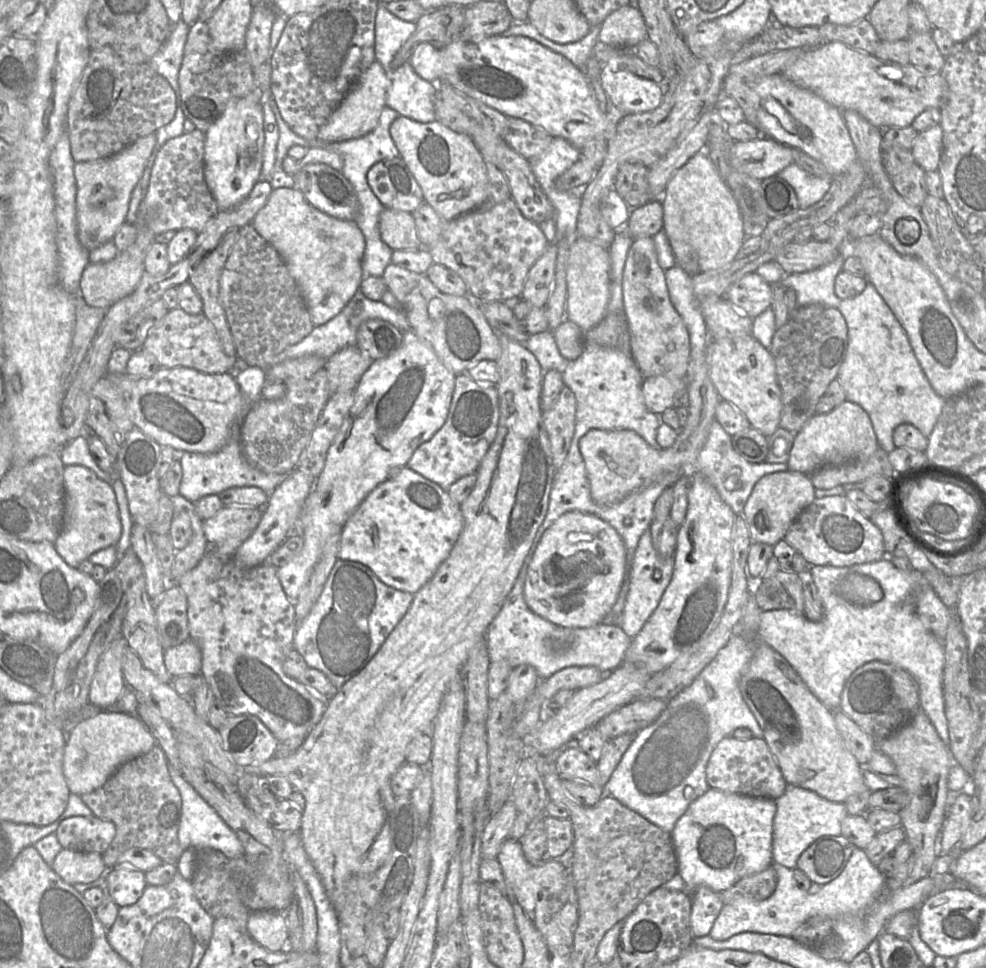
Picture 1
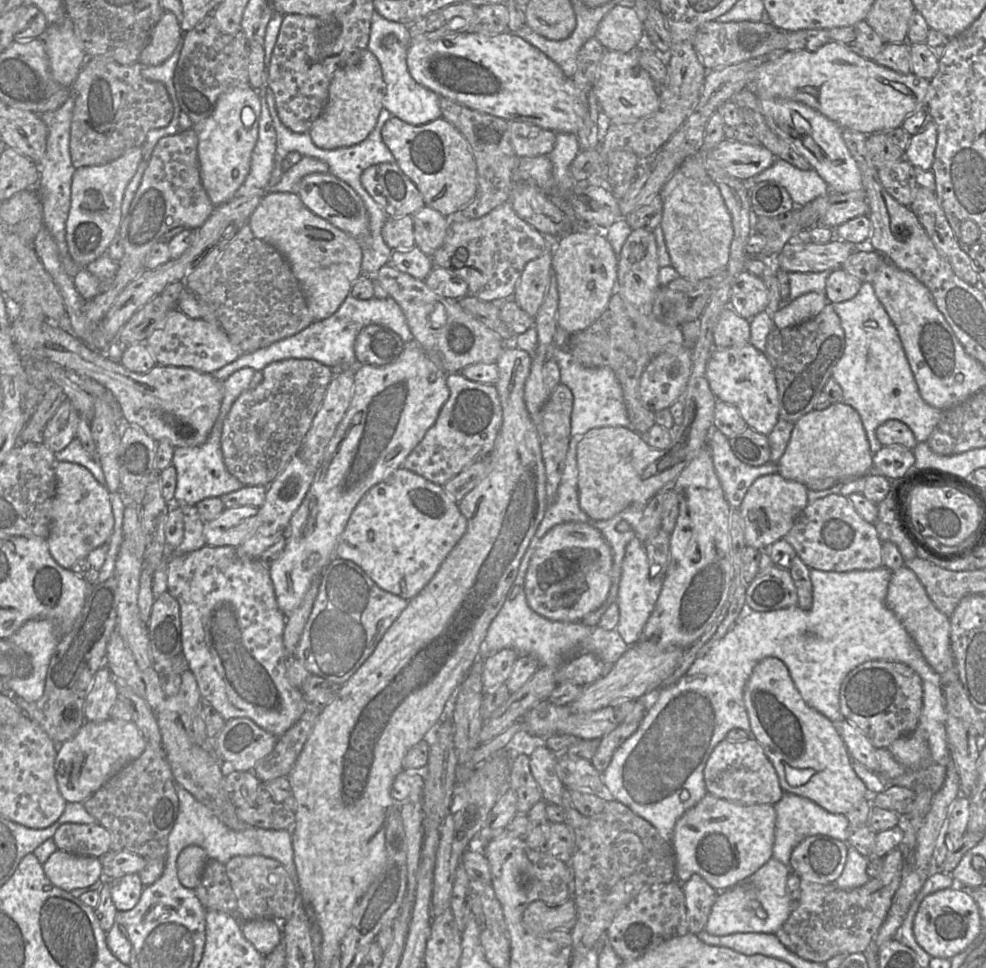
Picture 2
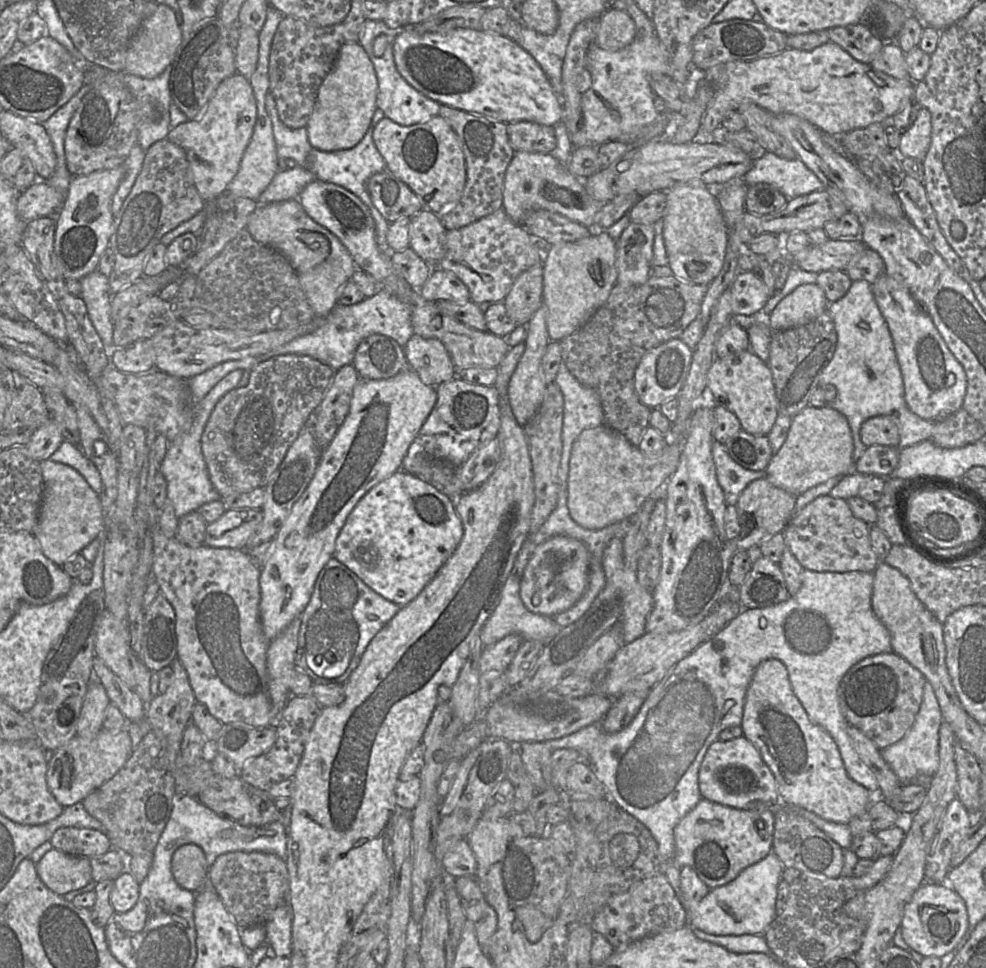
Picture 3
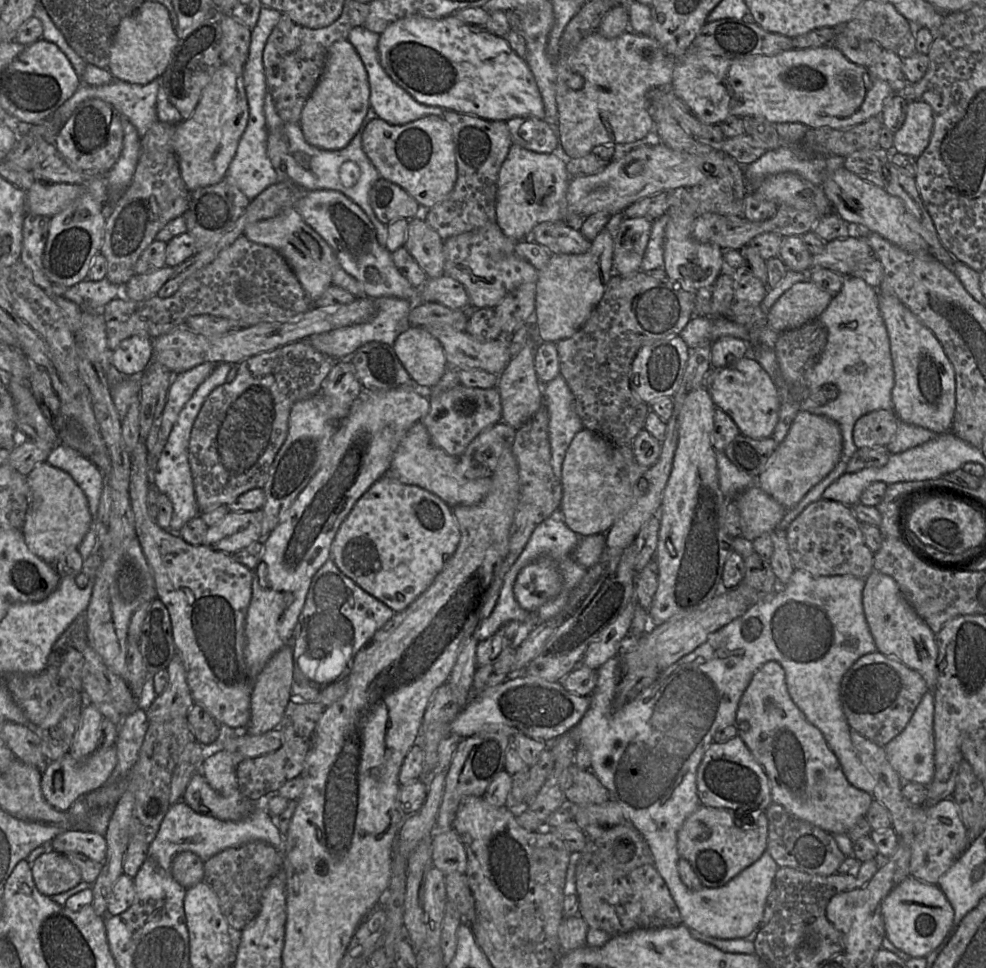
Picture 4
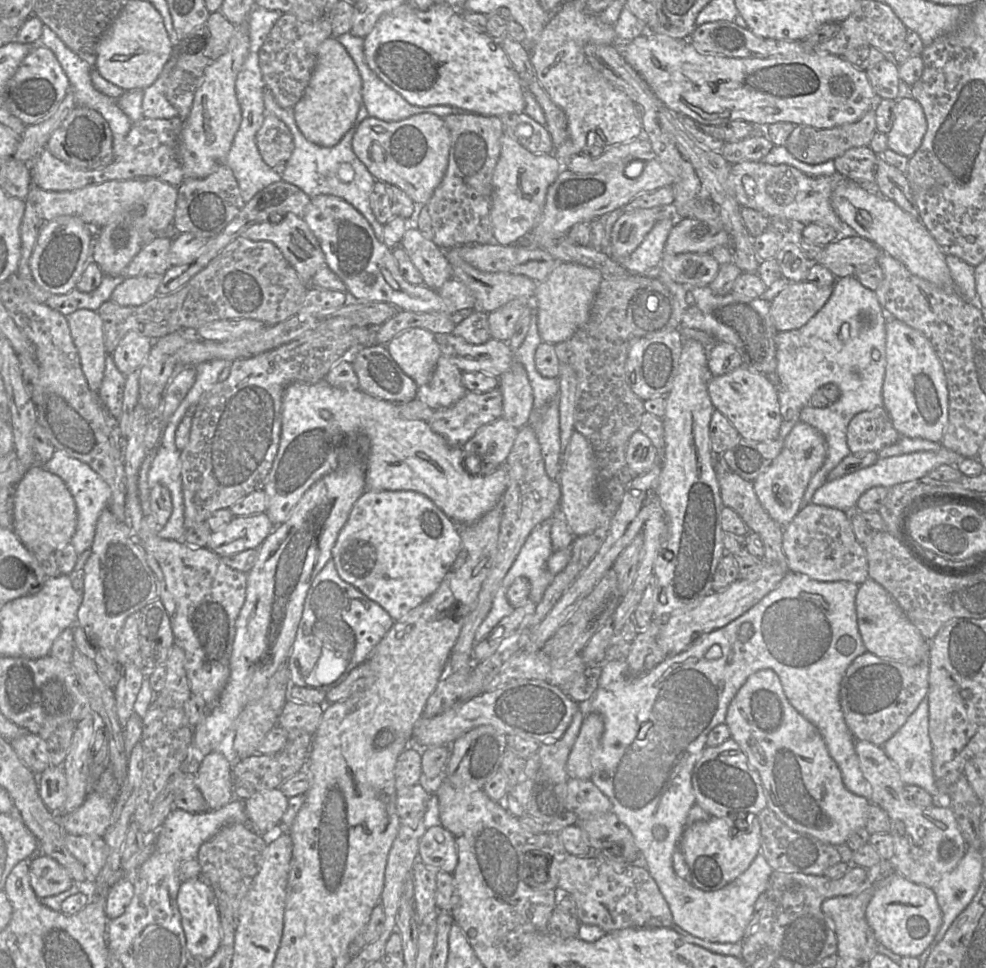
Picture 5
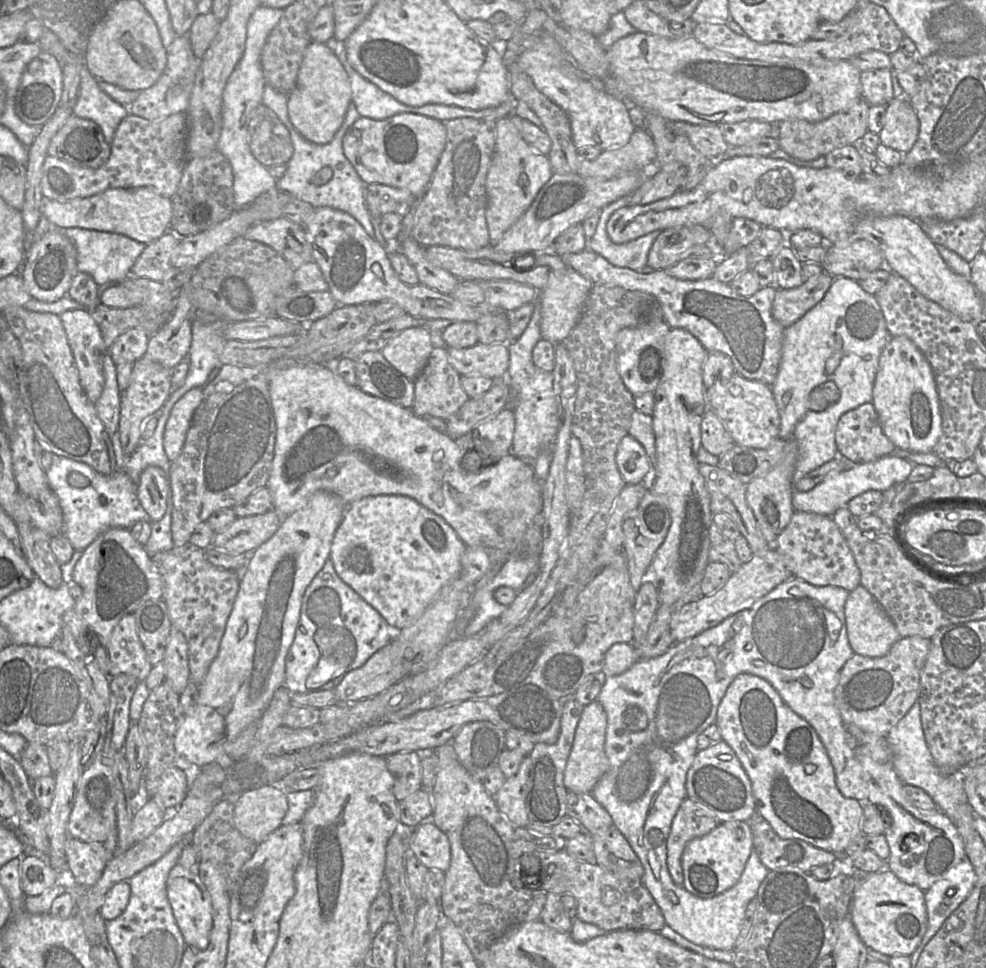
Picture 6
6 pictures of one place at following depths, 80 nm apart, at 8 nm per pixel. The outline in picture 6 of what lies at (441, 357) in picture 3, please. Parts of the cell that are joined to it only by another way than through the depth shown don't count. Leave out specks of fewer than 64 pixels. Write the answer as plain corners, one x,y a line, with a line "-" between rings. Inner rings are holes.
420,325
407,328
390,338
381,353
401,374
414,381
425,368
433,349
430,331

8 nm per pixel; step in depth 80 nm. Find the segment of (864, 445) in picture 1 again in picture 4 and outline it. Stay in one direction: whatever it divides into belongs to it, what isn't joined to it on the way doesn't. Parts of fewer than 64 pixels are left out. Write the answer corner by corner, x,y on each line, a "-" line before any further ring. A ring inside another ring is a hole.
800,410
768,464
756,477
756,484
789,510
833,470
841,453
842,435
838,424
826,416

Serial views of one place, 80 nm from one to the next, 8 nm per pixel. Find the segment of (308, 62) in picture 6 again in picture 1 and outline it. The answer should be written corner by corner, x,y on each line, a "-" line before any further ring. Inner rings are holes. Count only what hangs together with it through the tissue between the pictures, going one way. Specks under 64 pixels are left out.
376,60
352,84
342,102
331,114
318,132
322,143
335,143
362,137
377,126
381,113
386,106
388,79
381,64

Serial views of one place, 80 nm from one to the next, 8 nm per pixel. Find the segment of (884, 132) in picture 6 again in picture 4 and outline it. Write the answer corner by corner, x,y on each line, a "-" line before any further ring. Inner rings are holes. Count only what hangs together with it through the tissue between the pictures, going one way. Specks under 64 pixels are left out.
911,100
908,103
905,120
893,134
893,151
919,157
929,144
933,129
933,115
929,104

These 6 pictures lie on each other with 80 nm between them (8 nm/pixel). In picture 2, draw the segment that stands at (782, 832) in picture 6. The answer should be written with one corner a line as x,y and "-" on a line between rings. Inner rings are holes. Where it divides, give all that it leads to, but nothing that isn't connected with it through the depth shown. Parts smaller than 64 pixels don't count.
766,657
754,667
744,688
744,704
750,722
750,735
762,746
775,768
784,793
807,798
830,813
843,815
861,800
869,798
869,790
852,767
852,758
840,735
838,724
803,700
787,666
780,659

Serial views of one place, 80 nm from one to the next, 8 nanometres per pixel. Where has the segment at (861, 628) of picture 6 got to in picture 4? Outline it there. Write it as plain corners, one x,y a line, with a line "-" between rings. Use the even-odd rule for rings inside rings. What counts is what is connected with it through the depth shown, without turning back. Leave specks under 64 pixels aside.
873,570
865,579
862,604
876,651
895,658
920,673
929,690
933,690
938,677
936,635
903,597
896,581
886,574

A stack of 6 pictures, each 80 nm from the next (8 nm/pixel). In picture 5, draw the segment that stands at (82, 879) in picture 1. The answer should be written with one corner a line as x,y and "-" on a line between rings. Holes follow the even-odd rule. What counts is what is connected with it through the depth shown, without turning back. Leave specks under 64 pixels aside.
39,855
29,861
31,887
39,899
57,895
73,885
67,870
56,860

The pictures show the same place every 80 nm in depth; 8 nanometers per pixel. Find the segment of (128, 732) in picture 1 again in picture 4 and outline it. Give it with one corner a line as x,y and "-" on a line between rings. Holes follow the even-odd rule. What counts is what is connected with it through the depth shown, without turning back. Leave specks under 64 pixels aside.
115,746
97,749
83,760
76,760
70,753
58,760
48,761
42,771
41,789
46,801
55,809
67,811
86,794
105,785
117,764

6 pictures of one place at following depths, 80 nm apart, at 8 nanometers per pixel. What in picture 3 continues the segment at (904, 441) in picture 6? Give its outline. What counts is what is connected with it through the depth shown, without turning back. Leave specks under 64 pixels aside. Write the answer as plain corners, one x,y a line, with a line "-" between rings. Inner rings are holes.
885,273
871,284
871,291
893,341
910,411
925,420
937,421
959,410
966,393
966,375
930,316
904,285

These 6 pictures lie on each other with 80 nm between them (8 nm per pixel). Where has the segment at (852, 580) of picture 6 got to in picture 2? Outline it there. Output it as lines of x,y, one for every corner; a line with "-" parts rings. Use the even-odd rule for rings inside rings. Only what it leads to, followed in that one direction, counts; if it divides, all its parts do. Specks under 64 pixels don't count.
831,494
808,503
784,538
809,569
847,572
882,566
882,541
875,525
865,521
842,495

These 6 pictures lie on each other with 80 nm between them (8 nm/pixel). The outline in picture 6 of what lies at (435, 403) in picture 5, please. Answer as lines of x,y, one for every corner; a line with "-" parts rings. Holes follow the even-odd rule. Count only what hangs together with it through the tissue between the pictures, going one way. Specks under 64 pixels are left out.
434,346
425,368
413,382
415,391
412,409
419,417
430,415
446,420
469,398
461,385
461,375
448,361
446,347

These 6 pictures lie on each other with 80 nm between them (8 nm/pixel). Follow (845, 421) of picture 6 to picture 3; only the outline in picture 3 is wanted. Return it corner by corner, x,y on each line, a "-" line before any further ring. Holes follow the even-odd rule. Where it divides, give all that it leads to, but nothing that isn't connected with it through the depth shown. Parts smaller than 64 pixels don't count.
879,415
866,419
860,427
860,440
866,446
882,445
897,447
899,443
897,418

